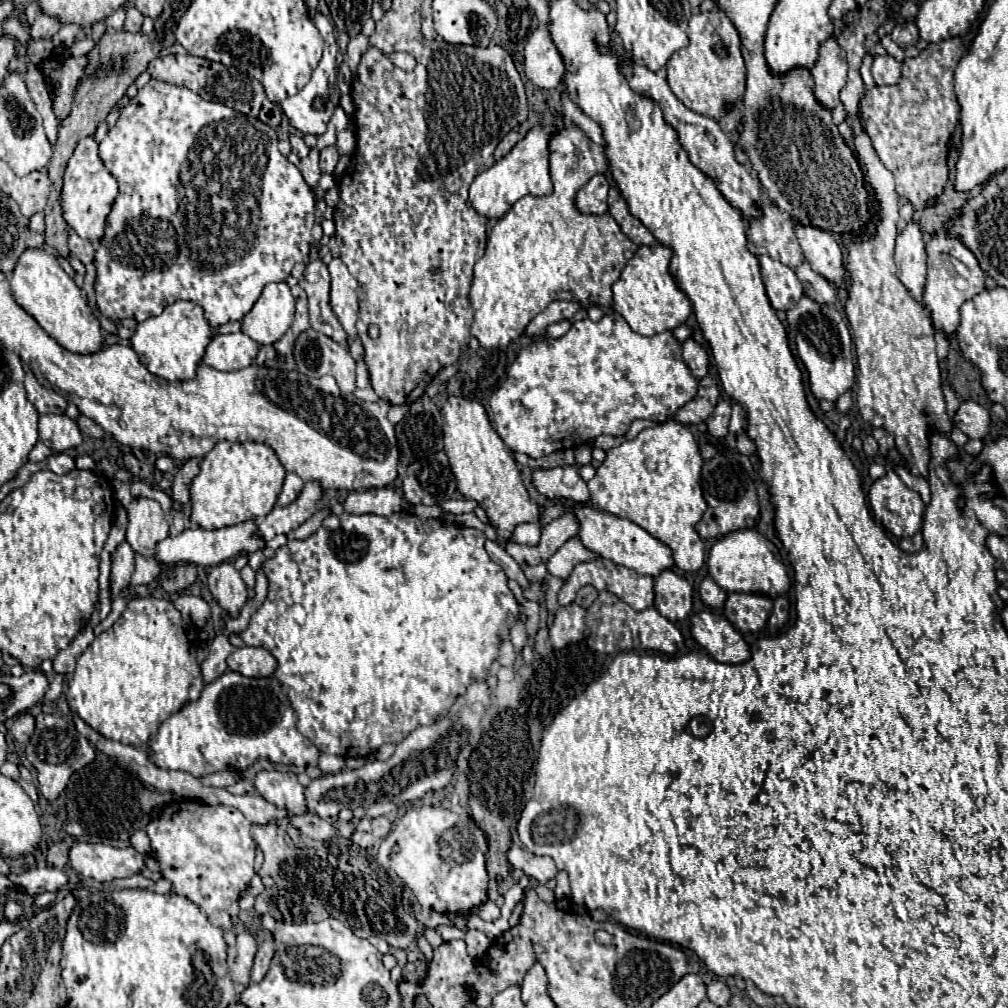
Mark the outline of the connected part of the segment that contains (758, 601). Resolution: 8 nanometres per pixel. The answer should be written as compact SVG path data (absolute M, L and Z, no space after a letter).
M733 592L725 602L727 620L741 632L761 632L769 620L773 598L767 594Z

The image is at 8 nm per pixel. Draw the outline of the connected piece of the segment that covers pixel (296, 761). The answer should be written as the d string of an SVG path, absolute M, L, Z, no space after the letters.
M225 672L219 680L207 684L201 692L201 698L185 704L177 714L167 718L157 734L151 738L151 762L163 770L183 770L193 776L205 776L219 770L245 770L257 758L269 758L271 762L293 764L297 768L317 766L319 750L297 730L297 716L281 692L281 684L271 678L245 678L237 672Z

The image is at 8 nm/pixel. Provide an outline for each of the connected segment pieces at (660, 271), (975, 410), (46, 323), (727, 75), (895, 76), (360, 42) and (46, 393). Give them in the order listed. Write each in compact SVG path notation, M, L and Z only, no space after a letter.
M641 246L633 258L627 260L621 278L613 284L613 310L625 318L633 332L641 336L675 330L691 314L691 300L675 284L675 278L669 272L671 256L673 250L667 246Z
M967 400L967 402L961 402L957 414L955 414L955 424L961 432L965 432L969 438L985 438L989 432L991 432L991 416L989 412Z
M29 248L19 256L19 262L11 274L11 292L15 302L31 314L39 326L57 340L63 348L77 354L91 354L103 346L99 320L89 312L87 302L81 298L81 290L63 272L55 254L45 248Z
M717 8L717 10L711 10L711 12L693 14L691 20L689 20L689 26L687 26L687 36L689 36L689 46L675 52L667 62L669 88L689 110L719 120L745 94L745 62L743 62L743 56L741 56L739 32L733 26L733 22L727 18L727 14L721 8Z
M875 56L873 58L873 78L877 86L891 86L897 84L901 78L901 64L893 56Z
M359 34L355 40L349 40L345 62L349 64L353 78L357 78L357 66L359 66L361 56L367 52L367 48L369 48L369 36L365 36L365 34Z
M25 368L25 390L27 400L37 408L39 414L65 414L67 400L61 394L43 388L29 368Z

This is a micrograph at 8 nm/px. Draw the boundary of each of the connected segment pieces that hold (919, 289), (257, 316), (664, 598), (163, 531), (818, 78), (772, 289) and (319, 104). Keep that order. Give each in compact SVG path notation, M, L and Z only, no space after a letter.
M911 220L897 236L895 264L899 280L907 286L907 290L917 302L921 302L925 284L925 260L925 230L919 222Z
M285 282L267 284L251 308L241 320L241 332L257 344L277 342L291 326L295 314L295 298Z
M663 570L655 578L655 608L671 622L681 622L693 606L691 584L673 570Z
M133 498L127 510L127 542L145 558L153 556L155 544L169 534L169 524L159 502L151 498Z
M833 38L821 44L819 60L811 70L811 76L815 80L815 98L825 110L833 110L839 104L841 88L847 84L847 62Z
M767 254L759 256L759 264L761 264L761 276L771 306L775 310L793 308L797 300L803 296L803 286L797 280L795 272Z
M317 14L313 18L317 30L321 32L323 40L325 40L325 50L323 50L323 56L317 64L317 68L313 70L313 76L311 80L305 84L303 90L299 90L295 96L289 96L285 100L281 100L281 108L285 112L285 116L289 118L291 126L295 126L301 134L323 134L327 130L327 122L333 114L333 110L337 108L339 104L339 88L337 88L337 52L339 52L339 46L337 46L337 40L335 40L335 32L333 32L333 26L331 22L323 16L323 14Z

